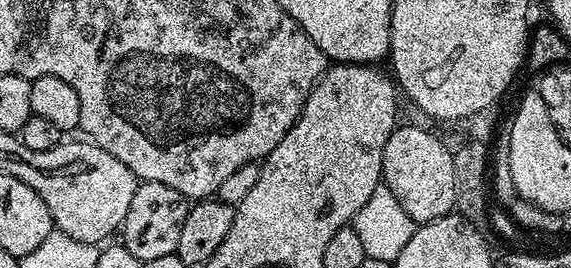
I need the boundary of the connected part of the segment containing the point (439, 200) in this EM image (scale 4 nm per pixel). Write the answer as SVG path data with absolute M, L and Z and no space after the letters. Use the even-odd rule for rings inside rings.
M401 124L391 132L383 148L381 177L383 185L395 192L395 200L403 204L403 212L407 212L414 223L429 223L454 213L457 197L453 150L421 126Z

